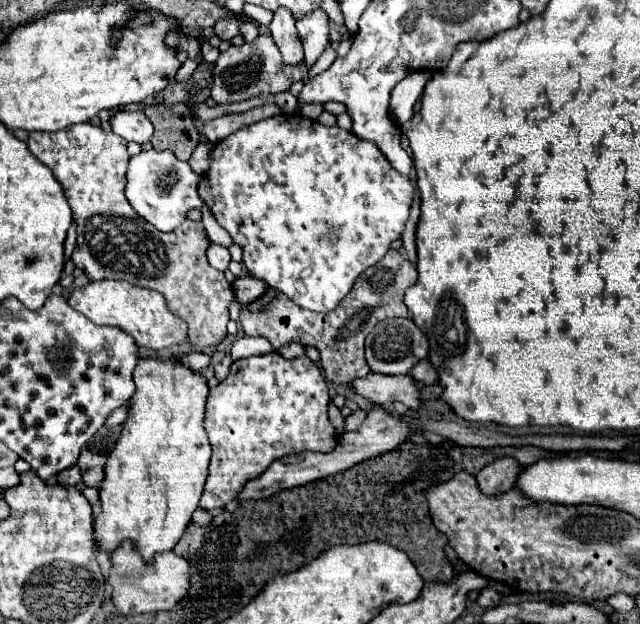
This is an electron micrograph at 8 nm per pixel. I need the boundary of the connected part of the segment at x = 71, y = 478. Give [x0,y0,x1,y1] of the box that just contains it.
[58,465,84,489]

